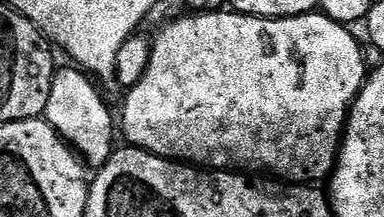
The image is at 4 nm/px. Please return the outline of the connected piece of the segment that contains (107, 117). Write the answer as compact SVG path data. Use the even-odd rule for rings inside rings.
M59 68L52 79L52 95L48 95L48 107L44 119L63 137L90 167L101 167L114 153L116 142L116 117L110 114L106 101L102 98L103 90L81 68ZM86 77L88 78L86 78ZM94 165L94 166L93 166Z

